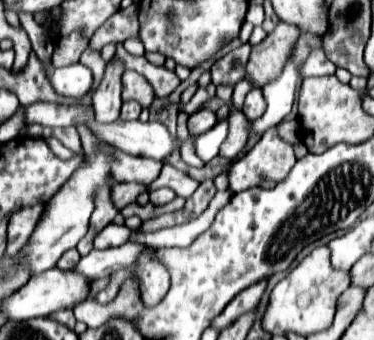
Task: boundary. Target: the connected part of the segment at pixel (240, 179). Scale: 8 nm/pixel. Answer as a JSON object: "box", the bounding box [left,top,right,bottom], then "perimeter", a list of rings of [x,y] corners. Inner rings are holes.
{"box":[229,128,295,192],"perimeter":[[[277,128],[267,130],[263,138],[245,154],[245,158],[231,166],[229,190],[241,192],[263,180],[281,182],[293,168],[295,160],[293,146],[281,140]]]}

